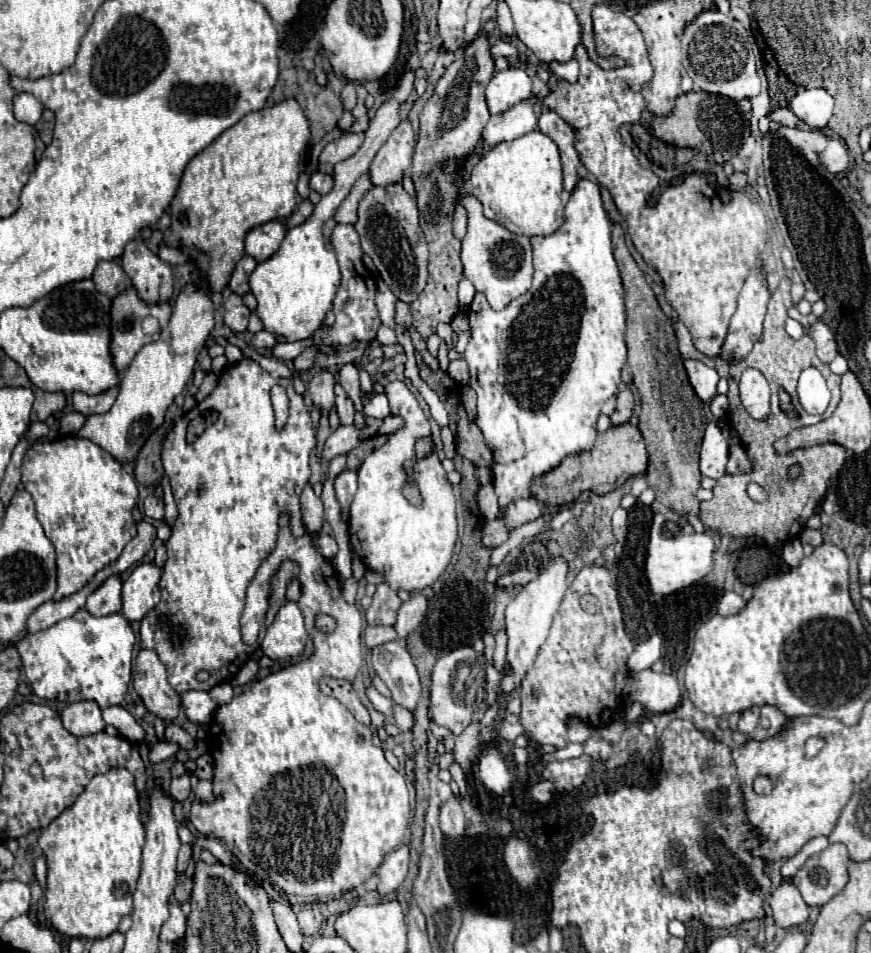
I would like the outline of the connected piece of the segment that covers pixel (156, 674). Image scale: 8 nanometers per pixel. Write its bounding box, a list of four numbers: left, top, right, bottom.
[134,650,182,722]

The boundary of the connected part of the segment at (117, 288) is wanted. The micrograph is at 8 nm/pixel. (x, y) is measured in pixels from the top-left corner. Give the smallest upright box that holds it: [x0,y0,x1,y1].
[92,260,132,298]

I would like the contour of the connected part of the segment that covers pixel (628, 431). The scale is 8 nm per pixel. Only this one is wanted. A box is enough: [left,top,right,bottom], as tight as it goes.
[530,424,648,510]

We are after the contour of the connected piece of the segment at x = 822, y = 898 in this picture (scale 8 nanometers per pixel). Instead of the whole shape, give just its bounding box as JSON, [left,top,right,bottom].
[792,844,848,906]

